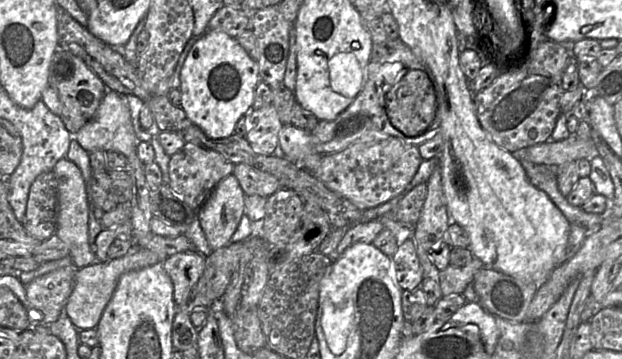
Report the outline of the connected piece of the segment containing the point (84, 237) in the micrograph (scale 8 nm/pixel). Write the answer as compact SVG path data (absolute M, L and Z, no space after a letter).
M62 158L54 166L57 180L57 219L55 234L64 241L70 251L72 264L78 269L96 261L93 247L88 240L88 199L86 186L79 167Z

